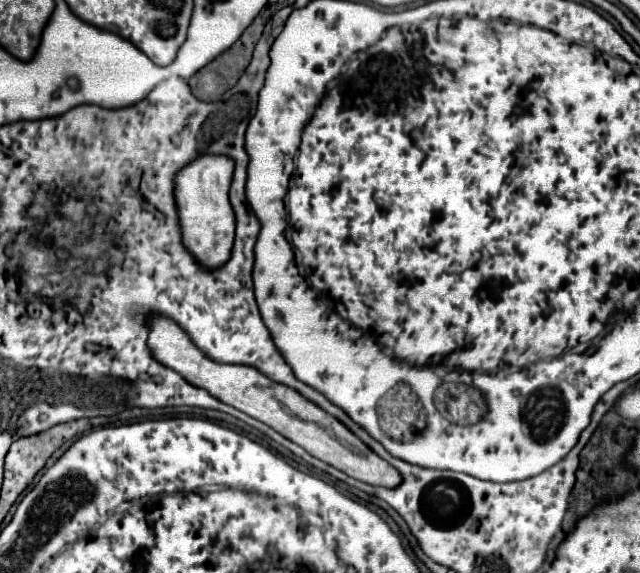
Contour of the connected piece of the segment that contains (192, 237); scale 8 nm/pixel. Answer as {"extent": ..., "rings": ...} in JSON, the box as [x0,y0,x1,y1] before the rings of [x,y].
{"extent":[176,155,234,269],"rings":[[[204,155],[192,161],[176,175],[176,205],[186,249],[204,267],[216,269],[230,259],[234,243],[234,211],[228,203],[228,191],[234,175],[234,161],[222,155]]]}

